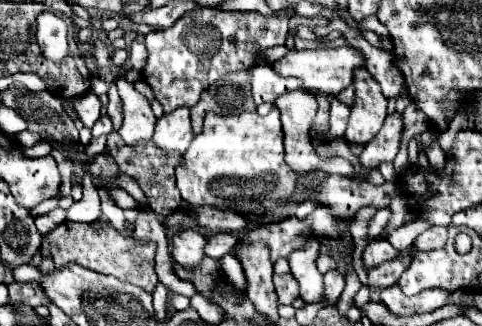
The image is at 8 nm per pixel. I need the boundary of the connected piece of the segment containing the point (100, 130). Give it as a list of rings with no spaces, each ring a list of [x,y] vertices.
[[[108,115],[100,117],[100,119],[96,121],[96,125],[92,127],[92,135],[94,135],[94,137],[98,137],[98,135],[108,135],[110,131],[112,131],[112,121],[108,121]]]

